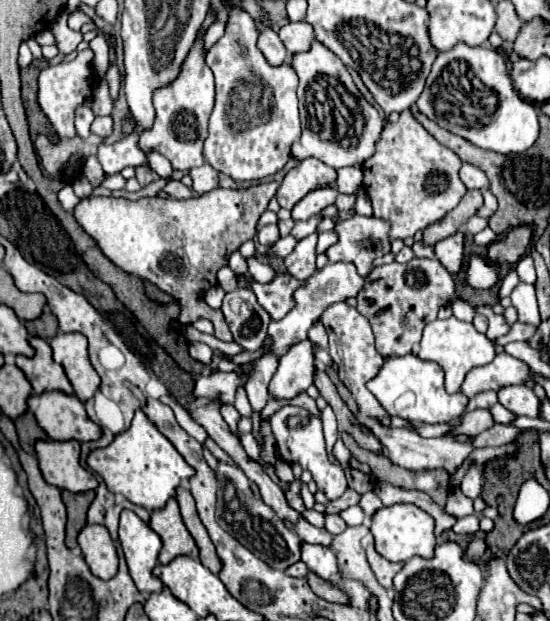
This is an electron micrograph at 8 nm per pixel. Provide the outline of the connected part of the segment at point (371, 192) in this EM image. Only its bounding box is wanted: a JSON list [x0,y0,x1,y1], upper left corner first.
[364,109,466,239]

